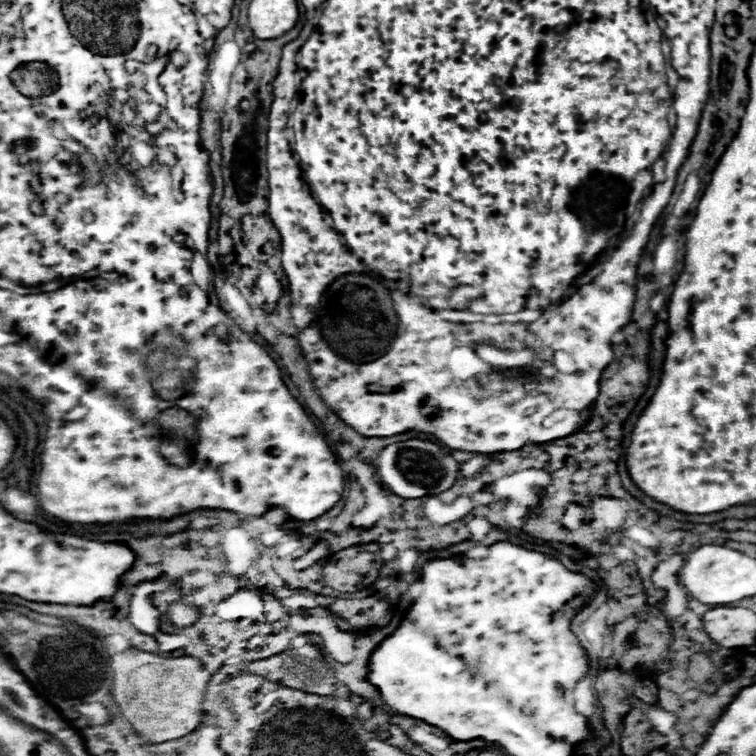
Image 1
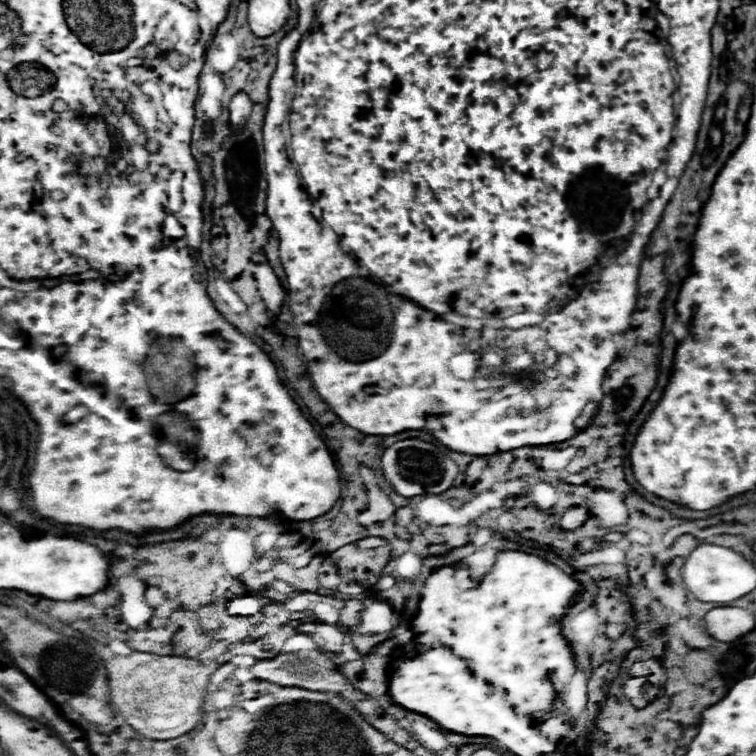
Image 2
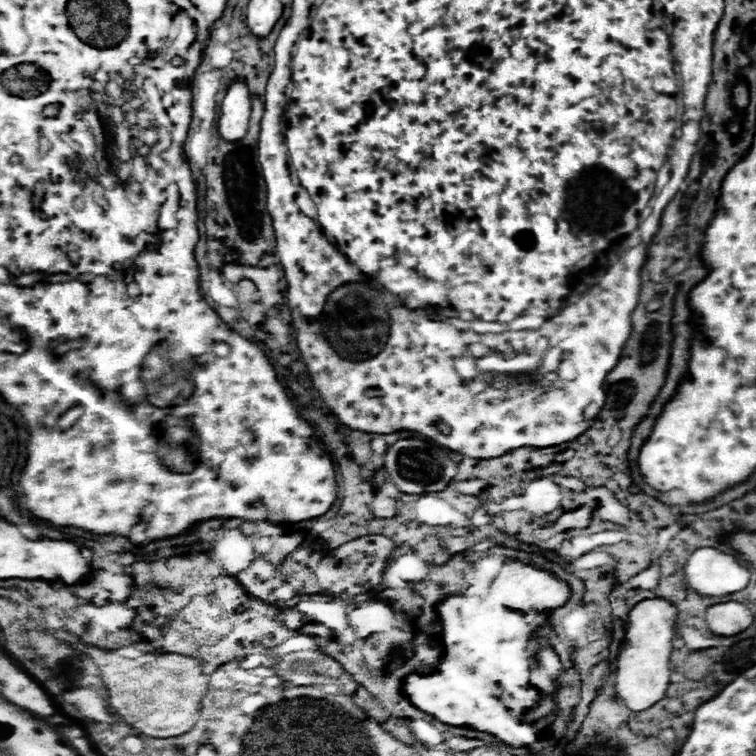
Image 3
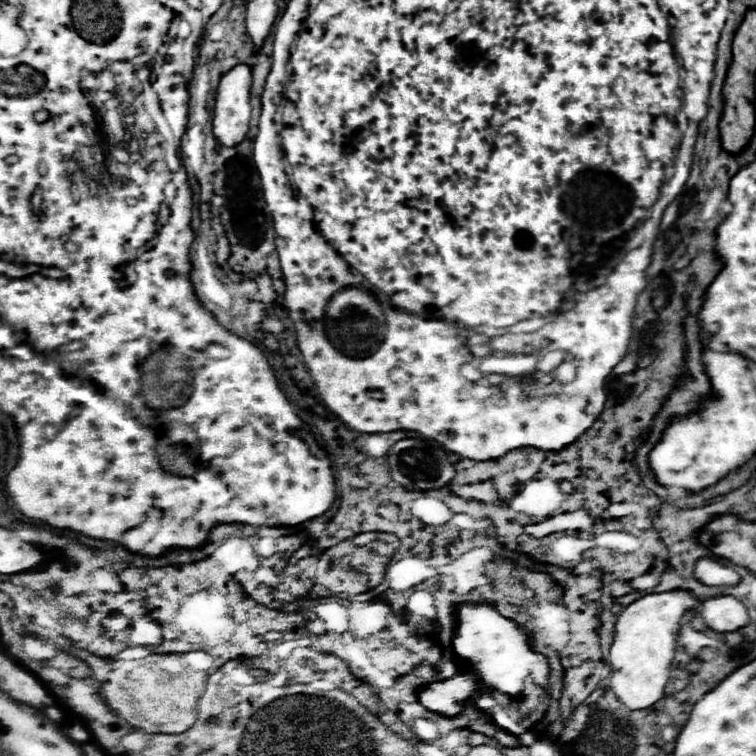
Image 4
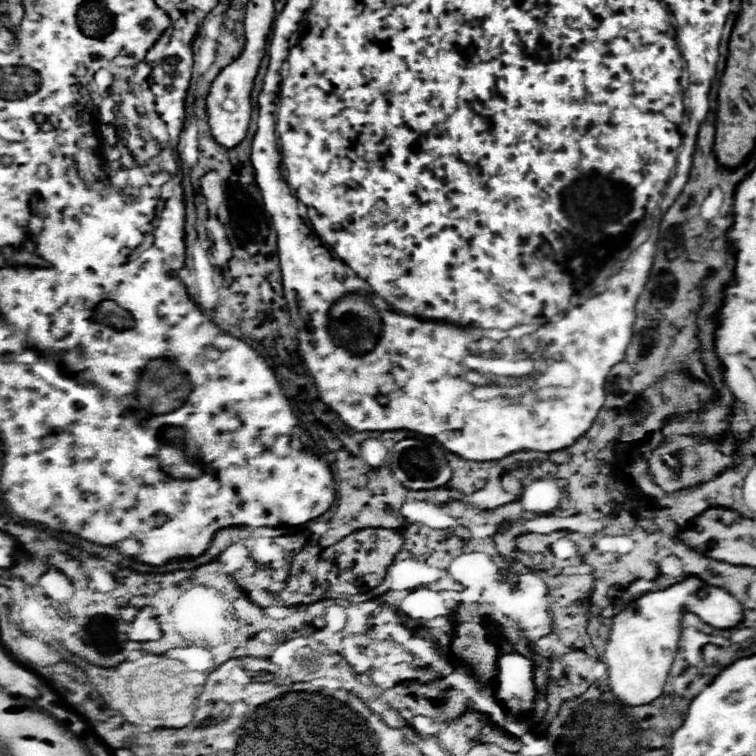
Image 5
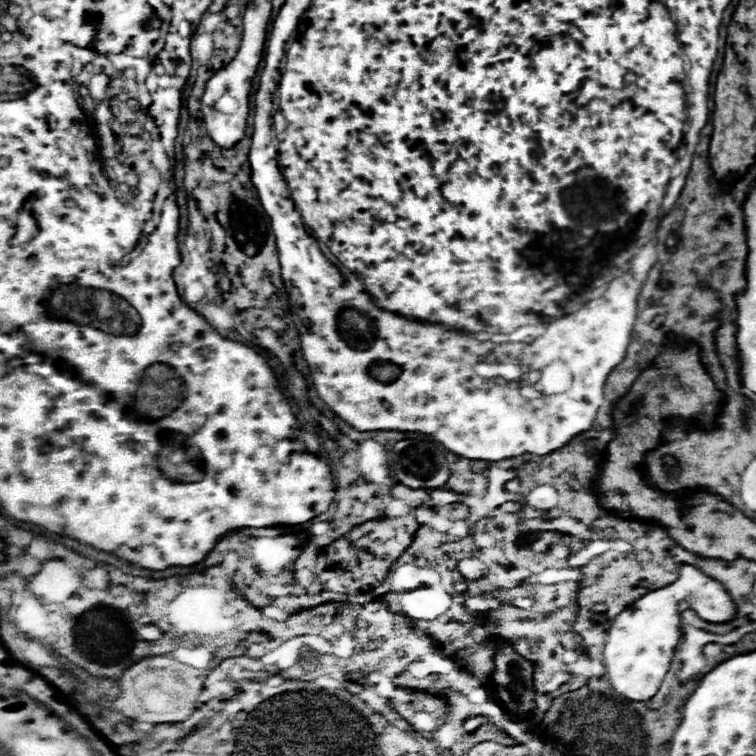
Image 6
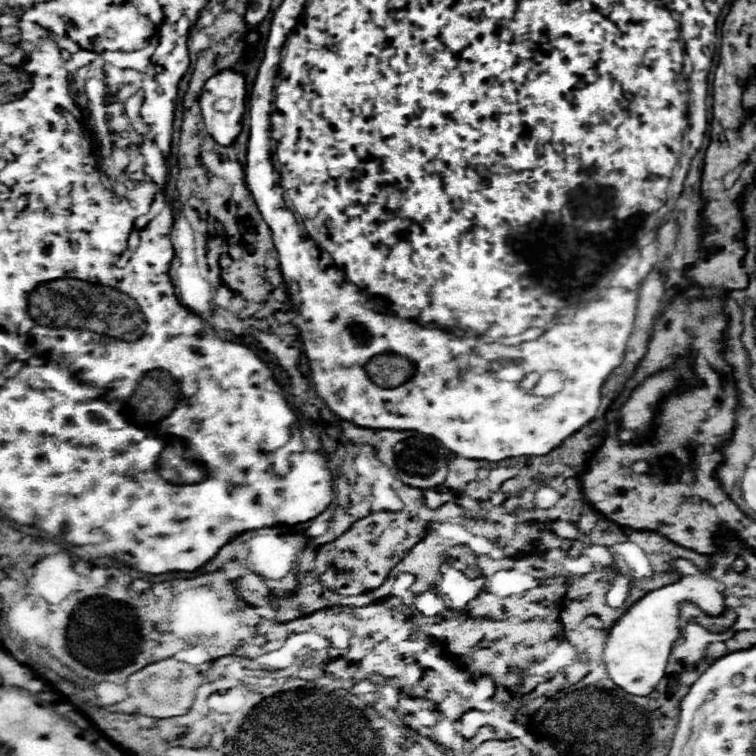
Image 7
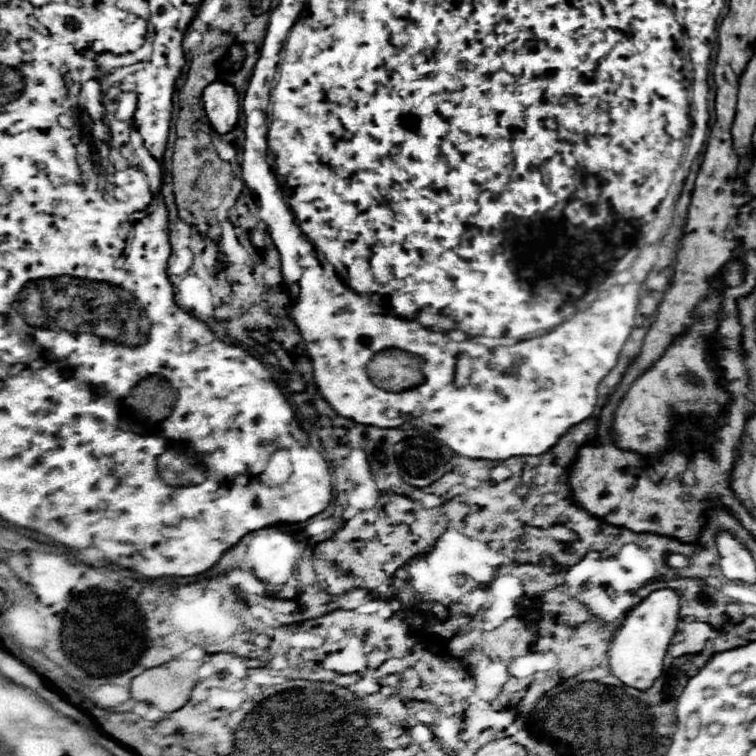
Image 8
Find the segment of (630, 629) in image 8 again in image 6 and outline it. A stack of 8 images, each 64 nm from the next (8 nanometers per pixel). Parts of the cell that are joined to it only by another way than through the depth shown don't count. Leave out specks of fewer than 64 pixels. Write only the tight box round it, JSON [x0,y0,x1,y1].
[604,566,736,702]

